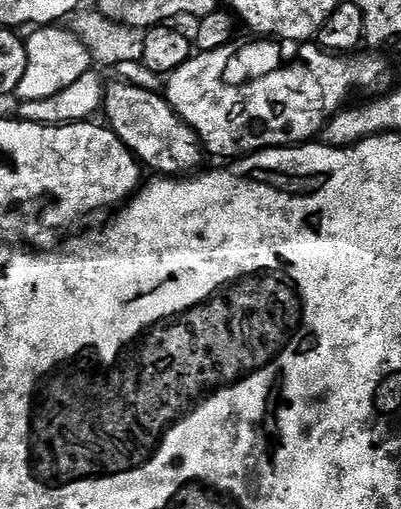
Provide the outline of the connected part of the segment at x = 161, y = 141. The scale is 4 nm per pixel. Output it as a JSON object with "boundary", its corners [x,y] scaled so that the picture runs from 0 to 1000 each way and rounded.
{"boundary":[[[307,157],[274,161],[259,179],[254,210],[264,224],[267,246],[297,267],[314,289],[367,330],[379,330],[382,340],[404,346],[469,346],[486,340],[509,312],[509,291],[486,265],[484,255],[469,251],[466,244],[429,210],[416,204],[411,191],[392,179],[377,179],[344,171]]]}

